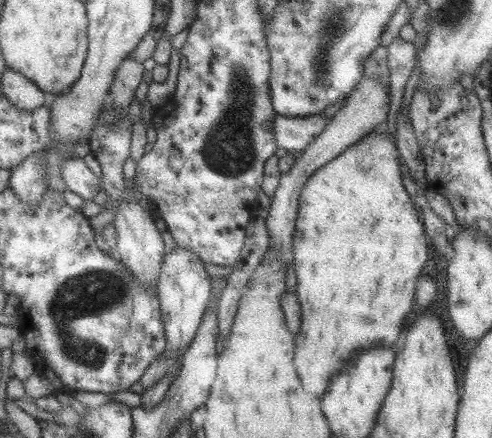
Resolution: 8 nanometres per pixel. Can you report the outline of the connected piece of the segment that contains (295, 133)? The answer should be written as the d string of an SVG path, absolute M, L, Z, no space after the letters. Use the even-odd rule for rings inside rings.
M322 112L298 118L275 114L271 129L276 146L286 151L301 152L323 131L329 120Z

